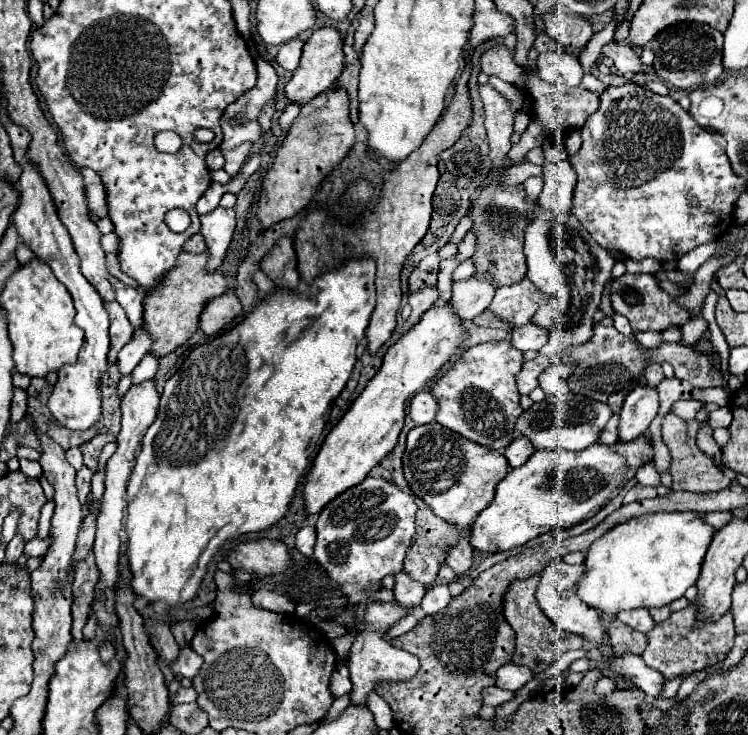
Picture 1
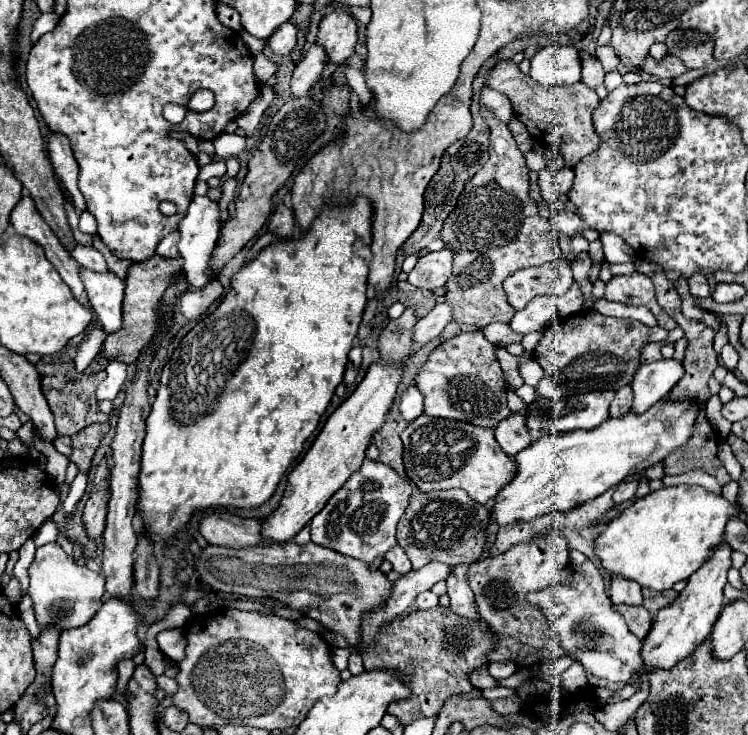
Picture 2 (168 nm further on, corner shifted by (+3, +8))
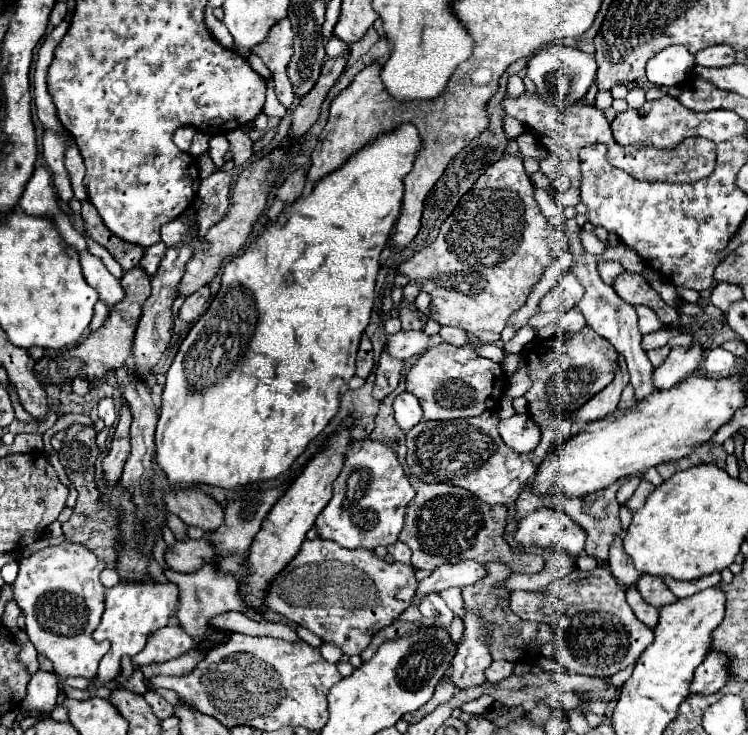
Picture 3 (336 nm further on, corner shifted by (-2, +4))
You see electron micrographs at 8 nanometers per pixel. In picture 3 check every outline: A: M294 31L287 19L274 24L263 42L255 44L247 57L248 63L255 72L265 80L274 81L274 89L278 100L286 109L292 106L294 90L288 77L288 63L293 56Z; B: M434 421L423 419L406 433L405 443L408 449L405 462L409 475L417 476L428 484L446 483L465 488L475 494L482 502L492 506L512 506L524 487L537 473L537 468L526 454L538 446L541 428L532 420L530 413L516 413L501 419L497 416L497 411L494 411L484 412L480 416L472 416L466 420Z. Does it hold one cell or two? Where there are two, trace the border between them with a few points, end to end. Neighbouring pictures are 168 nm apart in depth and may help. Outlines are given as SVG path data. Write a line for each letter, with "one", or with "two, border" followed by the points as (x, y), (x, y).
A: two, border (251, 52), (253, 51), (261, 59), (270, 72), (271, 78)
B: two, border (501, 419), (497, 423), (501, 439), (517, 453), (525, 455)

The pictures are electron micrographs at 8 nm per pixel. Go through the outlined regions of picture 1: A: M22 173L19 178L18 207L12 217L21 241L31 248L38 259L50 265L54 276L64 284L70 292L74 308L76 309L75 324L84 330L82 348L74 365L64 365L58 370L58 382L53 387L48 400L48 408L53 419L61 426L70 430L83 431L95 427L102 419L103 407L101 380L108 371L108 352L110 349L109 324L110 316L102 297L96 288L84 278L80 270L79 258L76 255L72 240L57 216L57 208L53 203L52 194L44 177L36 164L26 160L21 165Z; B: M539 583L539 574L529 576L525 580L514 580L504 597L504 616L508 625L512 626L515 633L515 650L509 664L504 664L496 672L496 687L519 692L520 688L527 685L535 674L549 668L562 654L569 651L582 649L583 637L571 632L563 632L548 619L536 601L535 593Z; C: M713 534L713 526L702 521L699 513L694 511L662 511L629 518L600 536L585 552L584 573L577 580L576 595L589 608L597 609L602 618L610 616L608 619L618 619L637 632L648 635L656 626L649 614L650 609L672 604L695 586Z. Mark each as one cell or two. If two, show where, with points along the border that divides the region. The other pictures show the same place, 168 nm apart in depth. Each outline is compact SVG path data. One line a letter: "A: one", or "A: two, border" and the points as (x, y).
A: one
B: two, border (510, 661), (527, 665), (535, 673)
C: two, border (649, 610), (643, 607), (622, 610), (613, 617)

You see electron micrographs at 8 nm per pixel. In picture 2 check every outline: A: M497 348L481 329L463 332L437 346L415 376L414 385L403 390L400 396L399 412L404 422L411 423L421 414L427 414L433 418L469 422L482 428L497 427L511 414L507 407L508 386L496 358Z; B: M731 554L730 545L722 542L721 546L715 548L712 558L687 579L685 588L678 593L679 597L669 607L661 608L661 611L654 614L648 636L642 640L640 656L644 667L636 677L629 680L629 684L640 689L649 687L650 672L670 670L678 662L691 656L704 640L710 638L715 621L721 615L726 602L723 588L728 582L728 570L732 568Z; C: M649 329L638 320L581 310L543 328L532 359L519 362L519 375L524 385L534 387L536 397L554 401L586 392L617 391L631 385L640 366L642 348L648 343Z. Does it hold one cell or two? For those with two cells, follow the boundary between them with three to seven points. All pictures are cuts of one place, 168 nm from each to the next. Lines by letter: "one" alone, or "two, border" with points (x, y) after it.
A: two, border (413, 385), (422, 395), (424, 413)
B: one
C: two, border (532, 359), (538, 363), (543, 371), (543, 376), (536, 384), (536, 387)

